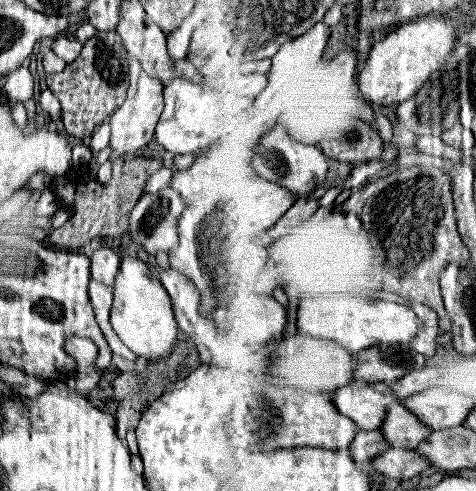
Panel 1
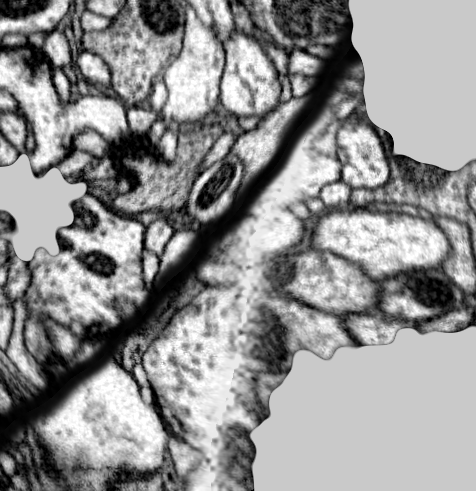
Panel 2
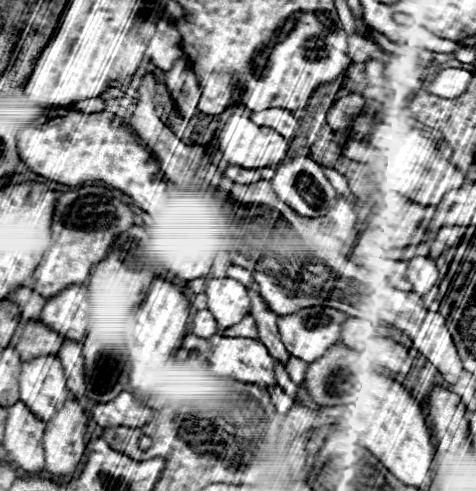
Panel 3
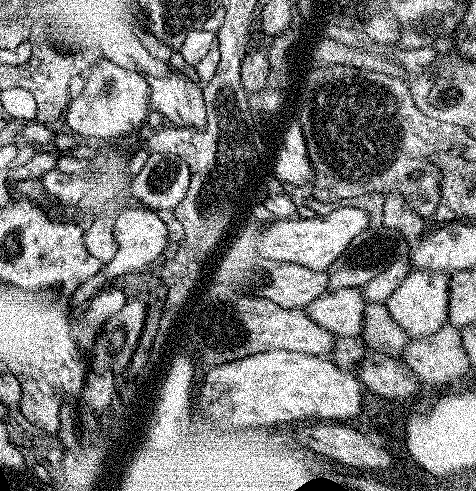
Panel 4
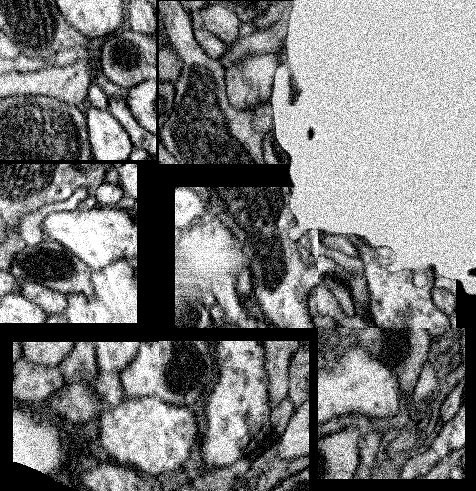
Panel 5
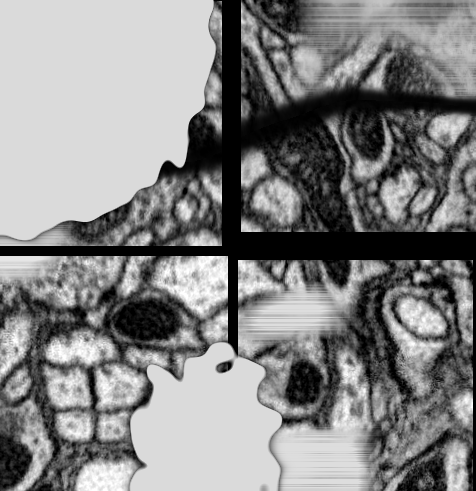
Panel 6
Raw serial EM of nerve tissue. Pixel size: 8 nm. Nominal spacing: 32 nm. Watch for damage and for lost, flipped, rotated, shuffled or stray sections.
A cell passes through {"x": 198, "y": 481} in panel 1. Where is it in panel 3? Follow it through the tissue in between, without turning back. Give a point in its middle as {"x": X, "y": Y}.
{"x": 64, "y": 146}

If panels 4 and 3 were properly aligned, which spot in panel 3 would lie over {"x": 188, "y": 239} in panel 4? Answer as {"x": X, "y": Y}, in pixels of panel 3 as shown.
{"x": 230, "y": 180}

